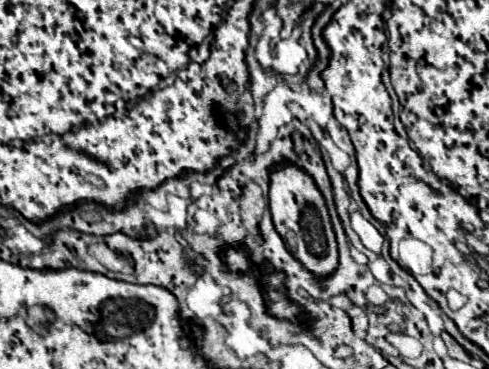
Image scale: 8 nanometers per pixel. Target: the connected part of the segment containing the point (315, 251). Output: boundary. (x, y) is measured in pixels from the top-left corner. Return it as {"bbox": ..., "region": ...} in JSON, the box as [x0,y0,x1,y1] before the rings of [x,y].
{"bbox":[268,161,338,277],"region":[[[290,161],[278,163],[270,171],[268,201],[270,201],[268,207],[274,219],[274,227],[284,239],[288,251],[312,273],[320,277],[330,275],[338,265],[338,249],[324,195],[316,187],[314,179],[304,169],[300,169]]]}

